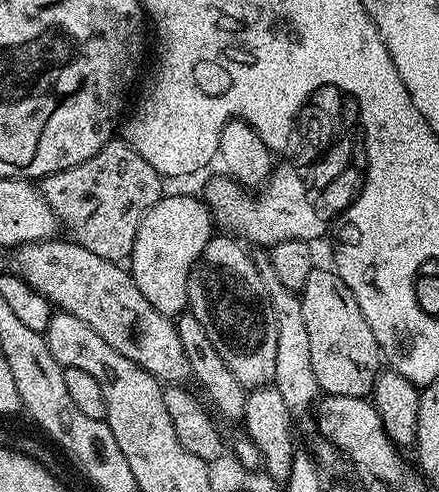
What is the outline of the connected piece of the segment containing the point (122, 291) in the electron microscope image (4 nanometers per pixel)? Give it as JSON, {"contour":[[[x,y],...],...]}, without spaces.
{"contour":[[[62,237],[42,239],[38,243],[23,243],[17,248],[16,255],[16,271],[25,283],[32,285],[32,289],[40,292],[58,311],[68,313],[72,317],[80,317],[80,321],[84,321],[88,329],[100,333],[100,337],[104,337],[104,341],[112,345],[116,353],[124,353],[128,361],[136,361],[136,365],[152,373],[163,384],[178,385],[191,378],[190,366],[180,345],[175,320],[152,309],[152,301],[148,301],[148,297],[144,297],[144,293],[136,289],[134,279],[125,266],[104,261],[104,257],[96,257],[96,253],[88,253],[88,249],[84,249],[79,243],[67,241]]]}

